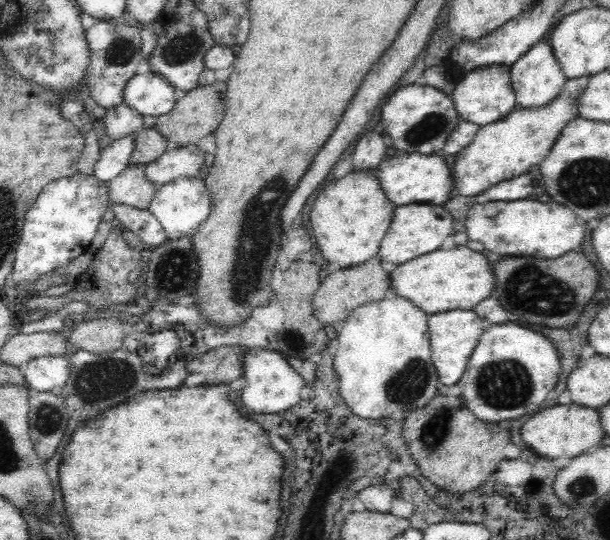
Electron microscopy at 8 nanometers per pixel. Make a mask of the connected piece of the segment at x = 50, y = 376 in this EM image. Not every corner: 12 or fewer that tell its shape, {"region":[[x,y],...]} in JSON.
{"region":[[46,355],[23,366],[27,388],[65,387],[69,355]]}

